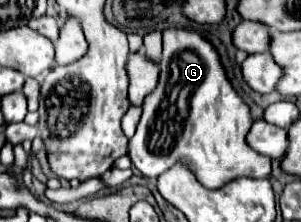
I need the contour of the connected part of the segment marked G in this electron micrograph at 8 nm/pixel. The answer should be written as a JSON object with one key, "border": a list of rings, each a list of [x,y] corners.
{"border":[[[169,27],[169,29],[163,31],[163,57],[161,57],[161,63],[159,63],[159,65],[161,65],[159,85],[157,85],[157,89],[145,99],[141,121],[139,121],[139,125],[137,125],[135,135],[133,135],[131,141],[129,141],[129,157],[131,157],[133,165],[137,167],[137,171],[139,171],[143,177],[157,179],[163,171],[167,171],[169,167],[173,167],[173,163],[187,163],[198,181],[208,189],[218,189],[232,179],[241,177],[241,175],[247,175],[247,177],[269,177],[269,175],[271,175],[271,159],[269,159],[267,155],[257,153],[255,149],[251,149],[251,147],[247,145],[247,133],[249,133],[249,129],[251,129],[251,121],[253,121],[253,117],[251,117],[251,109],[249,109],[249,105],[237,95],[237,91],[233,89],[231,81],[227,79],[227,73],[225,73],[225,67],[223,67],[221,61],[219,61],[219,53],[217,53],[217,49],[215,49],[215,47],[213,47],[213,45],[201,35],[201,33],[197,33],[197,31],[191,31],[191,29],[179,29],[179,27]]]}

